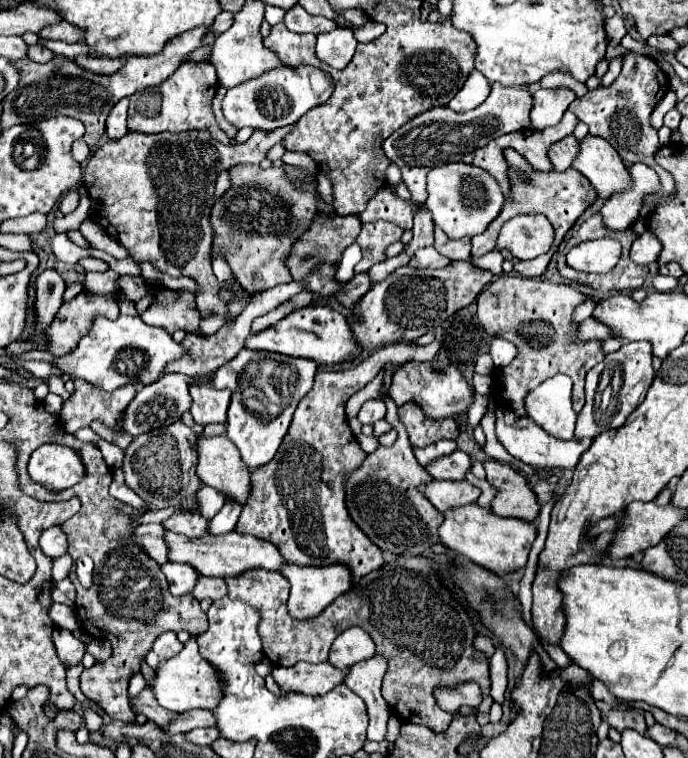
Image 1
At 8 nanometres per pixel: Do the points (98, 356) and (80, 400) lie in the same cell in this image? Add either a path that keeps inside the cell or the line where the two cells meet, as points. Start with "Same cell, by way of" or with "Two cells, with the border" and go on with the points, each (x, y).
Two cells, with the border (74, 380), (83, 380), (92, 386), (98, 387), (100, 390), (108, 392), (124, 387), (127, 383), (137, 386)

